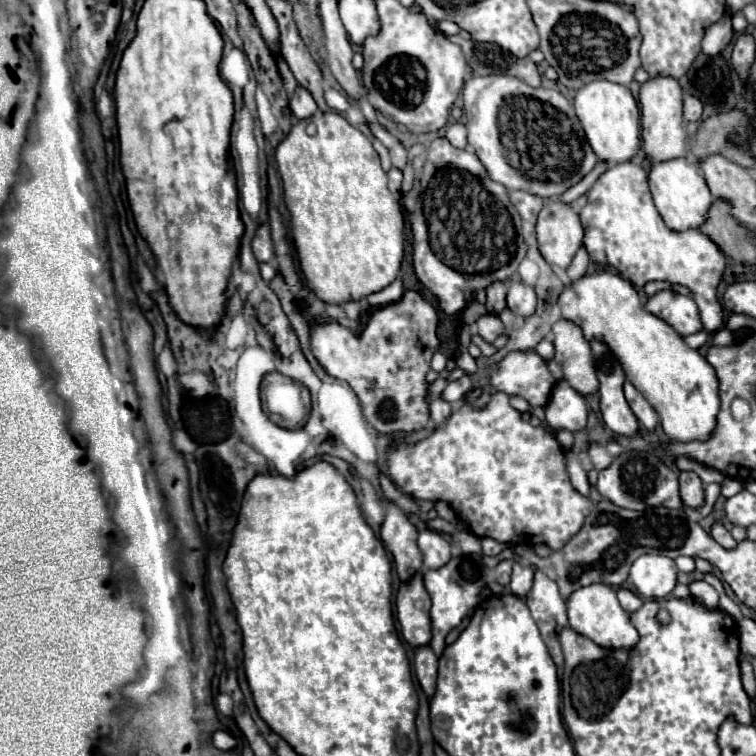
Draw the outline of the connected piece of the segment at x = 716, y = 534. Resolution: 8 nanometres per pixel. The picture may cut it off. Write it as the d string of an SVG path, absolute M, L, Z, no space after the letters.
M715 522L713 526L711 526L711 538L715 540L715 542L719 542L723 548L735 548L735 540L733 540L733 536L729 534L729 530L721 524L721 522Z

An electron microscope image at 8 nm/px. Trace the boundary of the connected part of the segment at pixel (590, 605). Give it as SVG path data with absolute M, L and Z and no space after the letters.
M591 584L575 590L567 600L567 614L569 614L569 628L575 630L577 634L591 638L597 646L611 648L611 650L619 650L619 648L633 650L635 644L639 642L639 634L631 624L629 614L619 606L617 594L611 586Z

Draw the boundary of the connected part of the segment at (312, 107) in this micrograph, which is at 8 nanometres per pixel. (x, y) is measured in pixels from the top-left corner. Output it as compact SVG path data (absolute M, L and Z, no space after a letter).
M299 86L295 90L293 98L291 98L291 112L295 114L297 120L307 120L307 118L311 118L315 114L315 110L317 110L315 100L311 98L311 94L305 88Z

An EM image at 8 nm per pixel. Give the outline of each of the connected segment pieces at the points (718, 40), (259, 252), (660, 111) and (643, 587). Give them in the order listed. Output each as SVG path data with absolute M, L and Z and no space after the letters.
M725 14L717 24L713 24L707 30L707 36L703 38L703 52L707 56L715 56L725 50L725 46L733 38L733 28L731 28L731 16Z
M267 222L257 228L257 234L253 238L253 254L255 254L257 262L273 262L275 246L273 246L271 230L269 230Z
M651 78L641 84L639 90L639 108L641 108L641 140L643 152L651 162L665 162L671 158L685 156L687 132L683 128L683 104L681 104L681 86L675 78Z
M645 554L633 562L629 580L643 598L665 598L677 584L677 566L667 556Z

